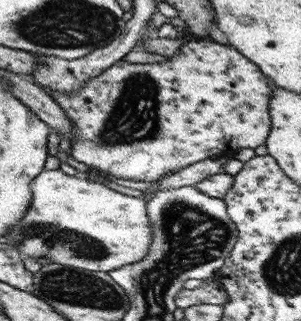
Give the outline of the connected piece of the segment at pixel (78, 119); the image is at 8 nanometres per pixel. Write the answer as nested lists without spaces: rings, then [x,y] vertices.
[[[201,38],[186,39],[184,45],[180,45],[178,52],[168,57],[166,61],[157,63],[136,64],[122,61],[116,61],[112,66],[104,69],[101,74],[94,76],[94,79],[84,83],[82,90],[70,91],[64,93],[60,91],[52,91],[50,87],[42,88],[46,91],[66,112],[66,116],[70,118],[70,122],[74,124],[71,138],[71,155],[82,164],[88,167],[96,168],[116,176],[116,178],[124,178],[124,180],[144,180],[144,182],[152,182],[162,178],[168,172],[176,172],[179,168],[183,169],[191,164],[206,158],[228,158],[232,159],[236,156],[241,148],[258,148],[261,144],[265,144],[271,129],[270,111],[268,111],[268,102],[272,96],[272,84],[266,78],[251,60],[248,60],[241,52],[228,45],[217,43],[216,41],[206,41]]]

